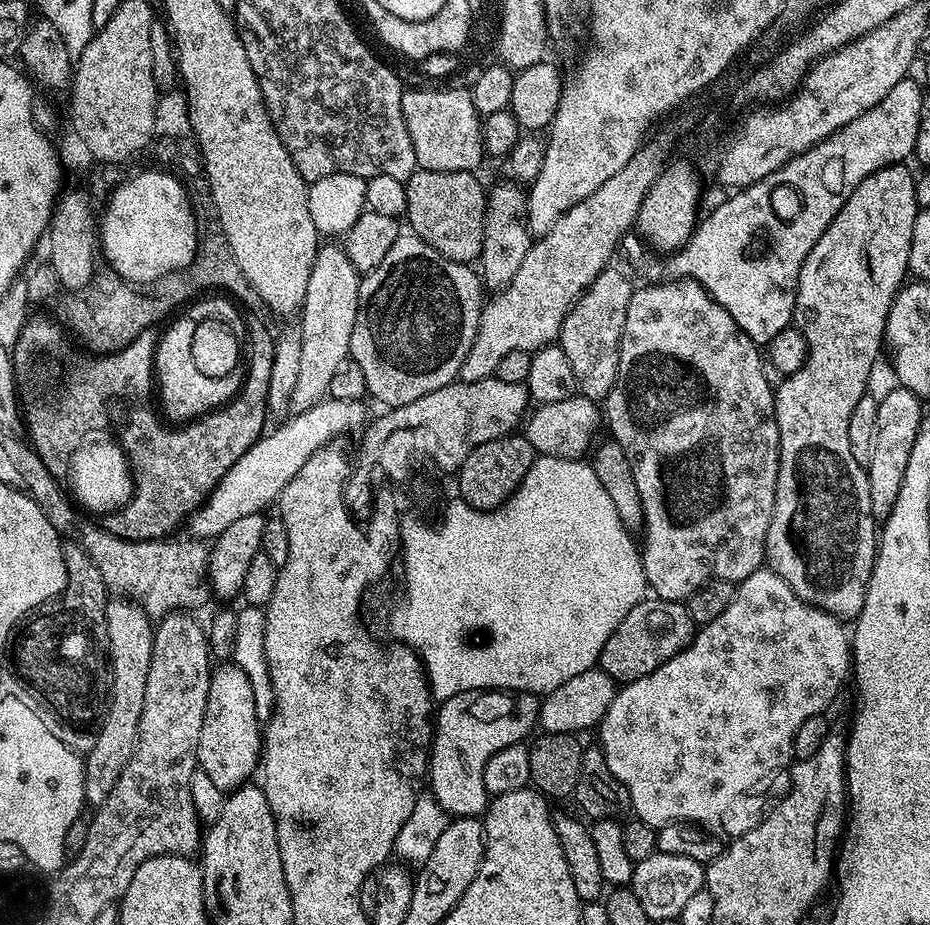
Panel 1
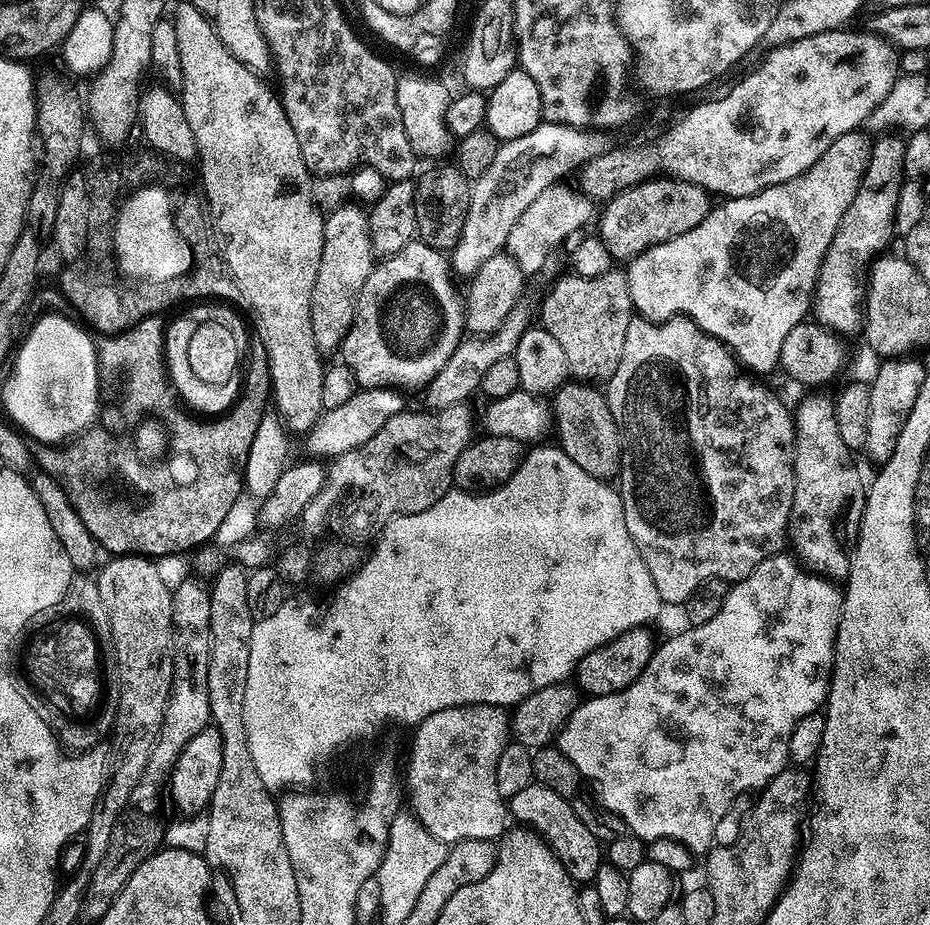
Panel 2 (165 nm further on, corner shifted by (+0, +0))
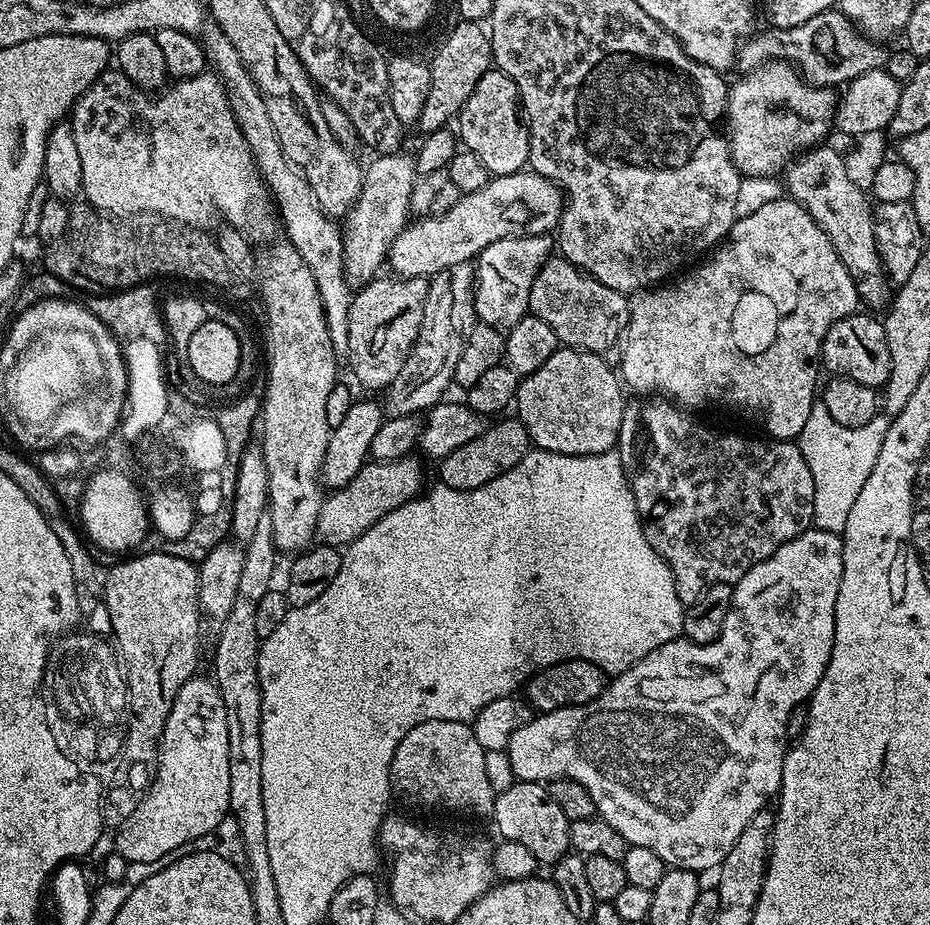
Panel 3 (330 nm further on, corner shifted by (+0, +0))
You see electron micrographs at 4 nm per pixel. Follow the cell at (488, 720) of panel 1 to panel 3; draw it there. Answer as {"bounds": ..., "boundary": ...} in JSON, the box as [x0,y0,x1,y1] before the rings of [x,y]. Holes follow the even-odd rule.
{"bounds":[392,720,496,817],"boundary":[[[435,720],[434,722],[422,722],[422,726],[414,726],[402,742],[398,742],[398,750],[394,750],[392,759],[392,787],[398,793],[401,792],[412,804],[420,808],[437,808],[440,812],[457,812],[460,816],[484,816],[491,817],[492,807],[496,801],[496,792],[490,786],[486,778],[486,758],[482,746],[478,746],[478,740],[474,738],[471,723],[446,722]]]}

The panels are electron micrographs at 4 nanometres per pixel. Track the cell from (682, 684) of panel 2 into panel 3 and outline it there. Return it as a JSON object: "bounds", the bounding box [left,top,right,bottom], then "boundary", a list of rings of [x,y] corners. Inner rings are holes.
{"bounds":[508,526,844,874],"boundary":[[[815,526],[808,531],[798,534],[798,538],[794,538],[790,542],[786,542],[786,546],[778,546],[778,550],[774,550],[774,554],[770,554],[770,558],[766,558],[762,562],[758,562],[758,566],[754,566],[745,574],[742,579],[732,589],[732,605],[726,614],[726,622],[722,622],[722,634],[718,634],[718,638],[709,644],[695,644],[683,638],[679,640],[671,640],[662,646],[658,646],[658,650],[654,650],[650,654],[646,654],[646,658],[642,658],[638,662],[634,662],[634,666],[630,666],[624,672],[619,673],[615,677],[616,680],[605,687],[604,692],[598,698],[594,698],[588,704],[579,704],[573,708],[563,708],[562,710],[554,710],[553,712],[541,712],[533,715],[531,720],[518,730],[514,730],[514,734],[510,734],[508,739],[508,761],[514,770],[517,780],[534,780],[537,782],[551,782],[553,780],[573,780],[578,782],[578,786],[582,786],[582,790],[586,790],[586,794],[590,794],[590,798],[594,802],[599,819],[605,820],[610,826],[614,826],[614,830],[618,830],[618,834],[622,834],[622,838],[630,846],[646,846],[646,850],[654,850],[654,854],[658,854],[658,858],[662,858],[662,862],[668,868],[681,868],[682,870],[690,870],[697,874],[705,874],[711,870],[719,869],[720,863],[726,858],[726,854],[730,854],[730,850],[734,850],[734,842],[738,842],[738,838],[742,834],[742,830],[746,830],[746,826],[754,819],[759,812],[765,811],[769,806],[768,799],[775,797],[780,791],[780,783],[782,782],[782,766],[784,765],[784,753],[786,751],[786,743],[789,739],[788,734],[788,719],[790,718],[790,710],[794,710],[794,706],[805,703],[811,697],[812,691],[818,686],[818,682],[822,678],[822,674],[826,670],[826,666],[830,662],[830,654],[834,646],[834,614],[836,613],[836,603],[838,602],[838,590],[842,586],[842,554],[844,553],[843,539],[835,532],[827,532]]]}

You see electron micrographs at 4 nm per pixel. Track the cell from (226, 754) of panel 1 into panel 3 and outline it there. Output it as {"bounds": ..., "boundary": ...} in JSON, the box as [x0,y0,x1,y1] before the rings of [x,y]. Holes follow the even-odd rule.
{"bounds":[115,678,230,865],"boundary":[[[193,678],[184,683],[178,690],[178,694],[172,699],[172,705],[168,711],[168,717],[164,723],[164,733],[160,736],[160,755],[156,761],[156,770],[152,777],[152,783],[148,785],[148,791],[140,797],[138,806],[130,814],[130,818],[123,820],[115,829],[116,846],[115,851],[129,865],[142,862],[157,861],[164,854],[178,849],[178,847],[188,848],[195,845],[198,838],[202,838],[208,831],[217,831],[219,824],[223,822],[224,815],[229,815],[230,808],[230,779],[229,779],[229,761],[227,758],[227,716],[226,707],[223,706],[223,700],[215,683],[211,679],[199,680]]]}

